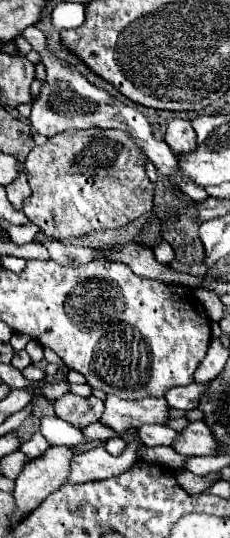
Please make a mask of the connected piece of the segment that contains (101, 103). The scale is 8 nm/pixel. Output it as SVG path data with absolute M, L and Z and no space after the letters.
M28 26L22 36L32 44L34 50L38 50L42 54L42 62L46 66L46 72L48 72L48 78L46 78L46 86L42 90L42 94L34 100L34 106L32 106L32 114L30 114L30 122L34 126L34 130L46 138L52 138L60 132L66 132L66 130L84 130L84 128L118 128L118 130L124 130L124 132L130 132L130 136L134 136L136 144L142 148L142 152L146 152L148 160L158 168L160 174L166 174L170 176L178 188L190 196L192 200L196 202L204 202L208 198L206 190L196 184L192 178L184 176L178 168L178 160L176 156L170 152L168 144L166 142L158 142L154 136L152 136L152 130L150 130L150 124L146 120L146 116L132 108L132 106L126 106L122 102L118 102L116 98L112 98L106 90L102 88L96 88L94 84L90 84L82 74L78 74L74 68L62 64L58 58L54 58L48 50L46 50L46 38L44 34L36 28L36 26Z

